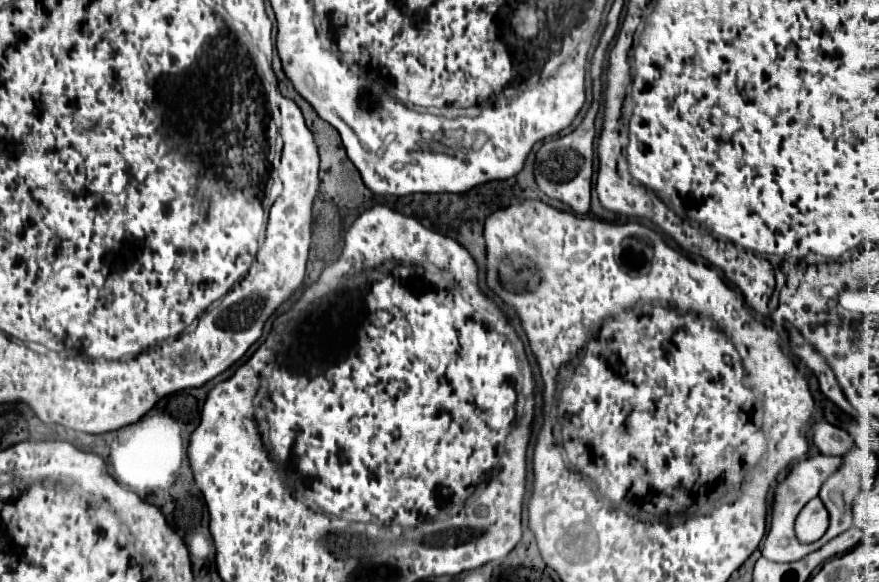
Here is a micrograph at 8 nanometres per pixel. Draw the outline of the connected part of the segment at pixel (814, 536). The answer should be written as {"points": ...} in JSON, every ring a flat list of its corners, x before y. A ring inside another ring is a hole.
{"points":[[814,497,806,507,798,513,796,519,796,537,800,543,818,541,828,529,828,511,818,497]]}

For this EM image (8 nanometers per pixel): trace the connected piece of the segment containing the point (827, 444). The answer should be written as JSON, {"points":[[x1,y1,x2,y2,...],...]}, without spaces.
{"points":[[816,421,812,427,810,427,810,435,812,435,812,443,814,447,822,453,822,455,844,455,852,445,852,437,840,429,840,427,834,427,826,421]]}

